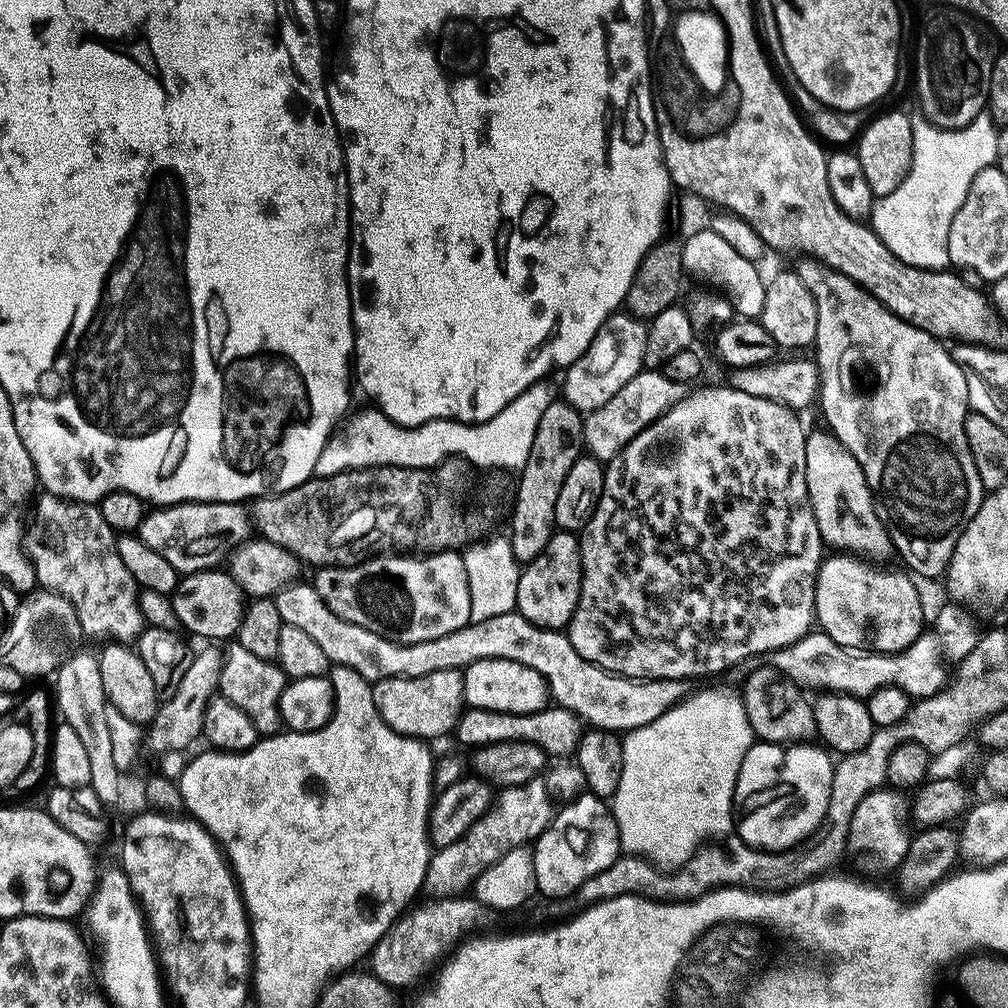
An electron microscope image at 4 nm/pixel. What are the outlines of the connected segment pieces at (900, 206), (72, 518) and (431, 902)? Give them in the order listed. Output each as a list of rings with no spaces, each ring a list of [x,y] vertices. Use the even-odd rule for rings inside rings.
[[[917,114],[911,117],[914,154],[902,186],[873,203],[870,227],[902,262],[915,268],[949,267],[947,238],[955,214],[966,200],[974,176],[995,165],[1002,151],[998,125],[988,114],[975,116],[965,128],[940,128]]]
[[[52,492],[40,493],[32,520],[24,532],[25,552],[35,566],[37,583],[47,591],[64,596],[74,605],[78,614],[81,633],[92,636],[108,635],[119,643],[133,643],[144,629],[144,621],[138,604],[139,589],[130,570],[118,557],[116,533],[102,517],[99,505],[84,504],[64,499]]]
[[[463,895],[428,898],[425,904],[417,903],[411,910],[405,911],[391,930],[373,946],[370,953],[372,975],[389,988],[399,990],[418,979],[432,963],[435,965],[441,957],[455,949],[468,934],[464,932],[470,931],[479,922],[482,913],[479,900],[464,899],[468,898]]]

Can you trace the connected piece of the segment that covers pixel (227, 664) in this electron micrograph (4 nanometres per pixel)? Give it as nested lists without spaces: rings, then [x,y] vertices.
[[[239,642],[229,643],[225,648],[228,649],[222,652],[220,661],[219,695],[234,702],[234,706],[238,706],[238,710],[242,710],[242,714],[254,722],[261,737],[275,736],[282,728],[280,699],[286,683],[284,671],[279,663],[258,658],[258,654],[250,654],[250,650]]]

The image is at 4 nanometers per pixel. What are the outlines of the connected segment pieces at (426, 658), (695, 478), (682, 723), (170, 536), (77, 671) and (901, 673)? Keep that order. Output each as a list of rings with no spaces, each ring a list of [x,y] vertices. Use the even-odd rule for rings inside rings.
[[[300,583],[287,584],[276,593],[274,599],[281,621],[310,634],[333,665],[358,670],[358,674],[369,682],[395,676],[418,678],[422,674],[434,674],[434,670],[463,670],[474,662],[490,658],[522,662],[522,666],[538,670],[544,680],[552,676],[552,636],[548,636],[552,629],[536,628],[515,610],[486,621],[470,622],[465,628],[442,634],[442,638],[430,638],[430,642],[399,644],[382,638],[382,634],[374,634],[374,630],[366,630],[362,626],[354,626],[354,622],[338,618],[338,614],[322,602],[315,586]]]
[[[735,386],[728,388],[704,388],[701,392],[692,391],[685,395],[684,399],[679,400],[666,414],[659,416],[653,424],[646,426],[642,434],[635,436],[624,451],[614,459],[607,461],[604,470],[604,489],[602,498],[594,510],[594,514],[588,519],[588,525],[579,533],[580,557],[582,558],[582,586],[580,587],[580,597],[578,606],[572,615],[572,621],[568,624],[566,633],[573,643],[574,650],[581,655],[586,662],[597,664],[600,668],[605,668],[608,672],[613,672],[616,676],[625,676],[631,680],[683,680],[687,681],[688,676],[712,676],[715,672],[724,672],[727,668],[732,668],[735,664],[740,664],[743,660],[748,660],[751,656],[760,656],[777,652],[779,648],[790,646],[798,642],[814,628],[814,617],[816,614],[816,575],[822,563],[820,548],[822,541],[818,522],[814,518],[812,503],[808,497],[808,487],[806,486],[806,428],[800,425],[800,420],[793,409],[785,404],[779,404],[766,398],[758,398],[754,394],[746,394],[738,390]]]
[[[704,688],[693,696],[685,695],[662,718],[635,728],[623,741],[622,782],[618,782],[618,790],[610,797],[610,811],[618,826],[620,847],[627,855],[643,856],[657,868],[671,870],[688,860],[688,852],[696,848],[700,836],[733,831],[738,770],[754,743],[744,701],[737,693],[735,696],[720,688]]]
[[[189,502],[156,506],[145,515],[138,529],[142,542],[162,554],[178,574],[207,572],[250,536],[250,518],[243,503]]]
[[[73,651],[60,661],[60,667],[54,673],[54,681],[56,680],[56,696],[54,692],[54,704],[62,715],[63,723],[74,726],[74,731],[78,733],[78,738],[82,738],[86,754],[90,757],[90,786],[94,790],[94,794],[98,794],[98,798],[106,806],[112,806],[120,800],[120,778],[122,772],[114,764],[113,759],[113,742],[110,738],[109,723],[106,722],[106,708],[109,705],[106,694],[102,690],[102,674],[98,670],[98,656],[93,652],[76,652]]]
[[[818,630],[818,638],[809,638],[804,646],[800,646],[798,650],[794,650],[794,654],[802,654],[806,652],[812,660],[816,658],[824,658],[824,676],[830,680],[824,680],[824,690],[829,686],[840,686],[840,692],[845,696],[859,696],[866,698],[874,690],[882,690],[886,686],[894,686],[900,688],[908,696],[913,698],[923,698],[925,696],[934,696],[943,691],[950,680],[950,672],[948,676],[949,665],[946,663],[944,648],[940,645],[940,639],[936,637],[935,631],[925,630],[921,632],[917,640],[910,646],[906,646],[901,652],[870,652],[865,650],[862,658],[856,658],[856,648],[852,648],[852,656],[848,656],[848,648],[844,652],[838,650],[838,642],[834,642],[834,638],[830,638],[826,633]]]

